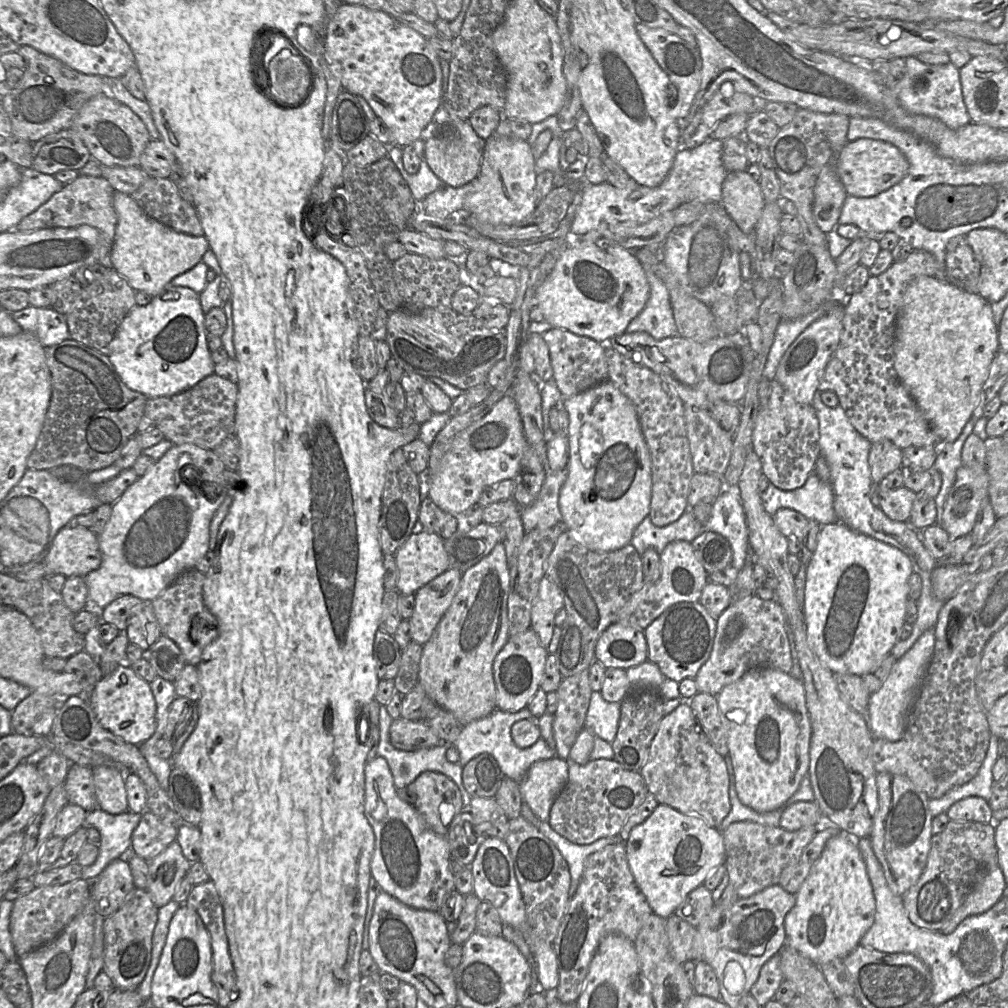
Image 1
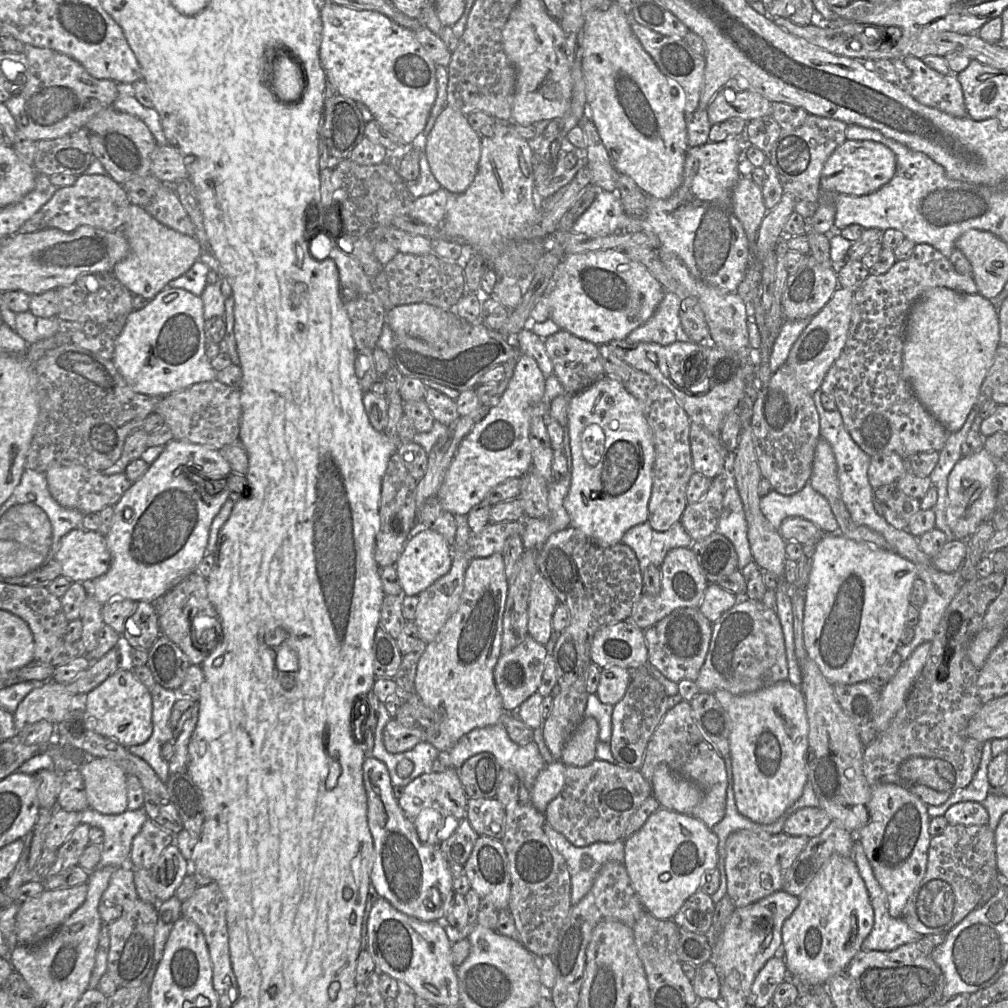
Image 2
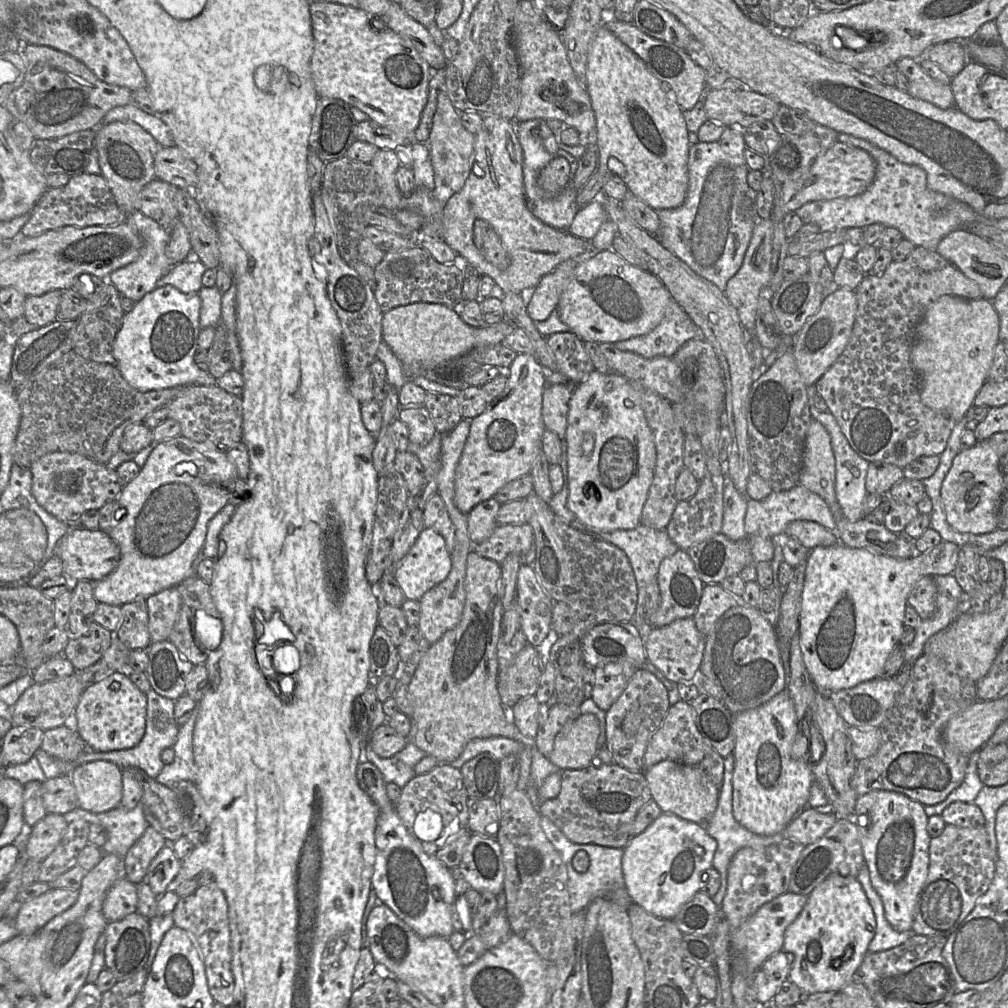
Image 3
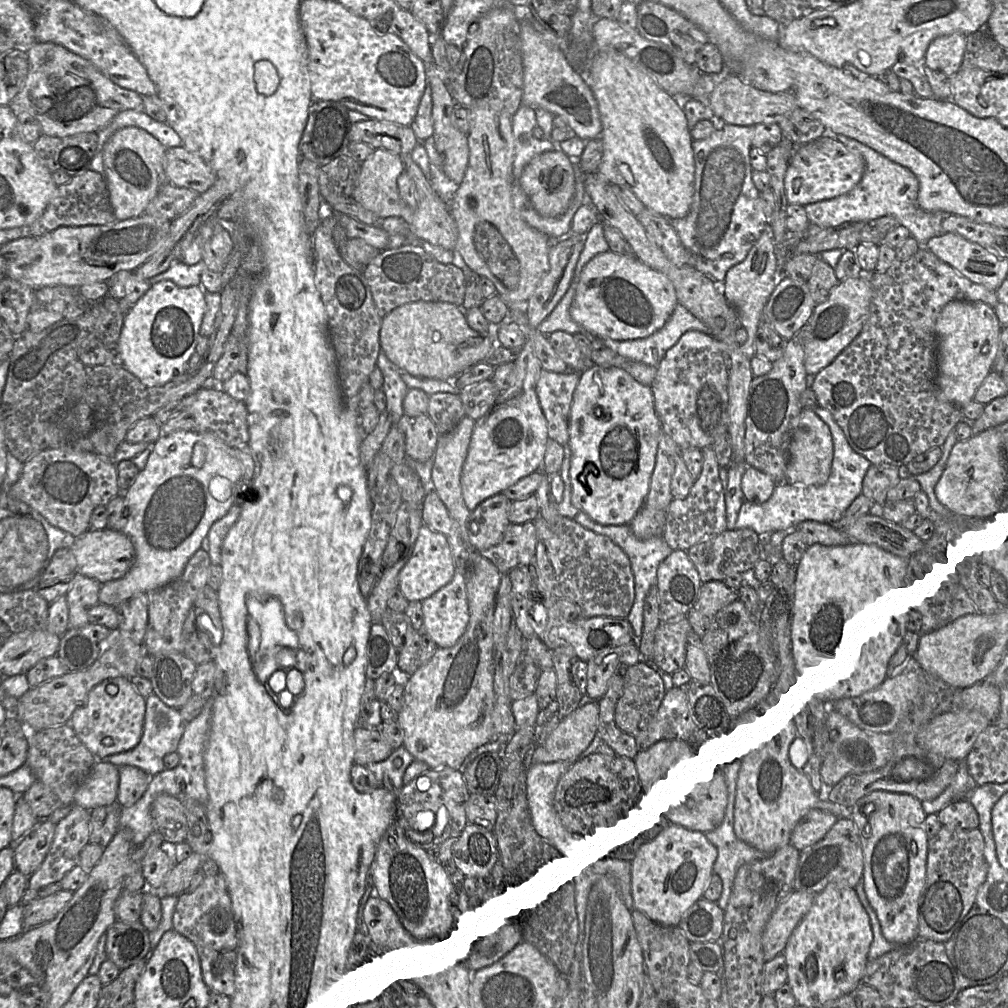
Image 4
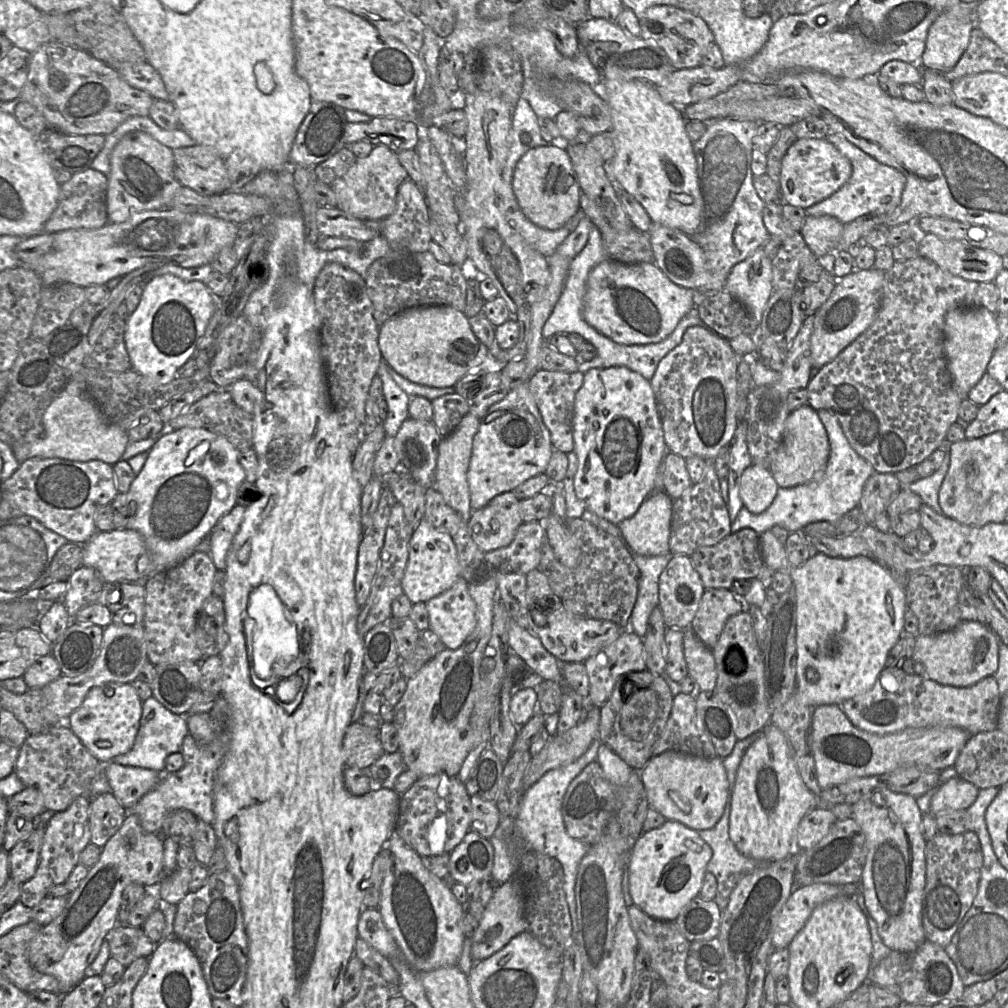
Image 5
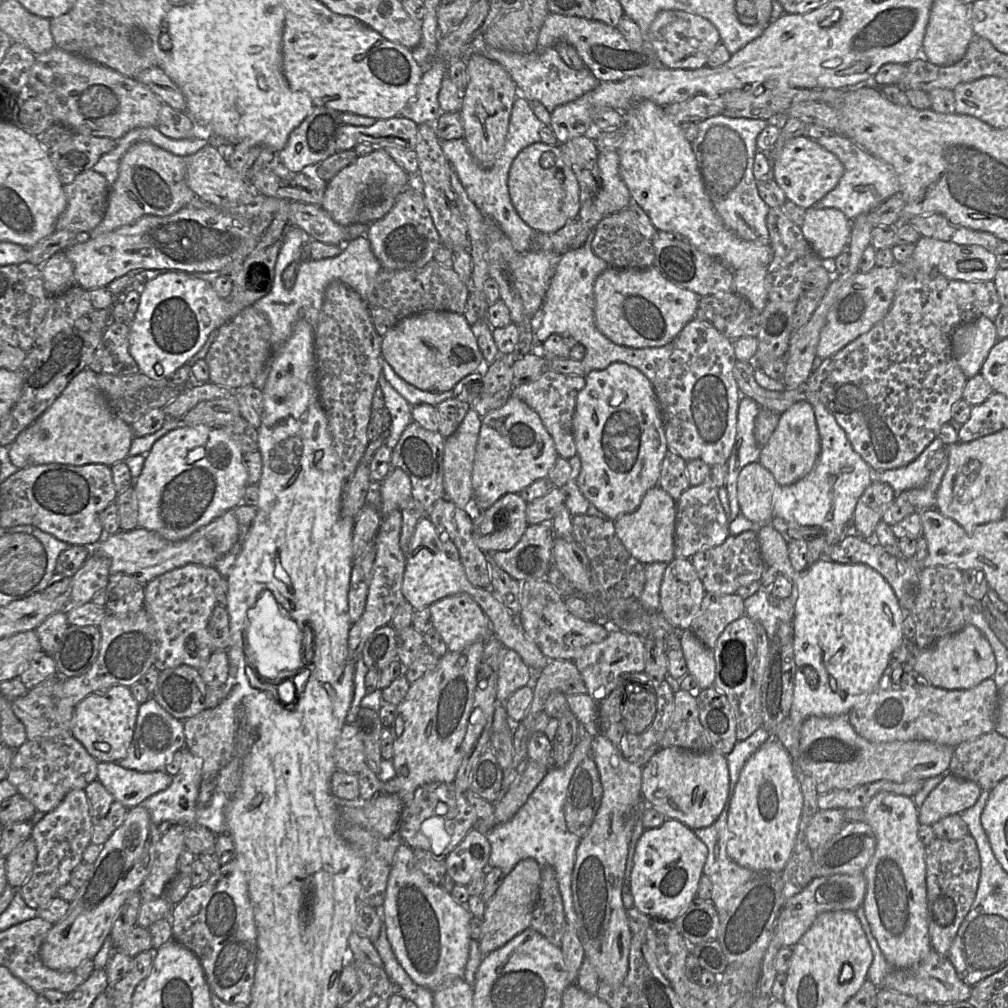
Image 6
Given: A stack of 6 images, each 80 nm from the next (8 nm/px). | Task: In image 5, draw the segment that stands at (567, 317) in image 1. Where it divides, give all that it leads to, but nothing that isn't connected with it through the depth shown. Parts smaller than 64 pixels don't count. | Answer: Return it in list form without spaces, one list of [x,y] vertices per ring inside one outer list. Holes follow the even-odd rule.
[[[609,258],[588,274],[583,317],[591,327],[616,343],[658,343],[695,307],[693,292],[673,283],[653,262],[624,264]]]

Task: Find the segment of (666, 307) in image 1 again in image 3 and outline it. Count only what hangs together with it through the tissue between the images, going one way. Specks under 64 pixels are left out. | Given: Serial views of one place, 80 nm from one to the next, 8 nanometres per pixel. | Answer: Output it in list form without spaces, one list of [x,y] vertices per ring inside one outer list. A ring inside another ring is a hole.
[[[671,299],[662,321],[652,331],[613,344],[619,350],[633,352],[644,358],[672,357],[680,346],[693,338],[704,338],[702,330]]]

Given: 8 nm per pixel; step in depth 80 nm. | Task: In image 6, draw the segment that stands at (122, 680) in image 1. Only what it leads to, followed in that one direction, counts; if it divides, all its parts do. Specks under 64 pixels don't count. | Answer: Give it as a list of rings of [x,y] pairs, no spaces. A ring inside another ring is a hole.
[[[115,685],[107,690],[93,692],[75,706],[71,734],[98,763],[117,762],[127,755],[139,705],[127,686]]]

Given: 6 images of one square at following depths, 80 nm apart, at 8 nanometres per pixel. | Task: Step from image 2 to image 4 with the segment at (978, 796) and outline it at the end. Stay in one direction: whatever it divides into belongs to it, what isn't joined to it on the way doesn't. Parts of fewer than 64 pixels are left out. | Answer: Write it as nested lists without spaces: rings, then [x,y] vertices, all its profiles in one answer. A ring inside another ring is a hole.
[[[959,762],[958,771],[949,786],[937,798],[930,801],[922,801],[925,814],[937,814],[952,802],[967,799],[972,791],[978,787],[970,776],[964,762]]]

